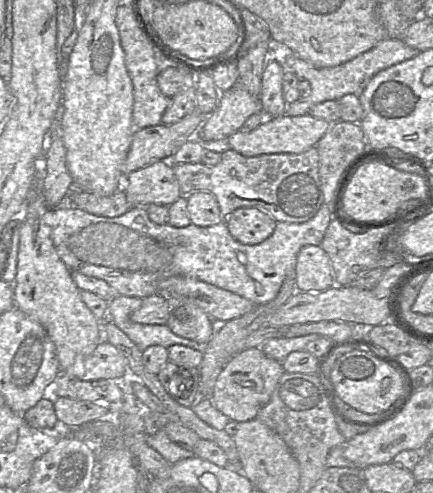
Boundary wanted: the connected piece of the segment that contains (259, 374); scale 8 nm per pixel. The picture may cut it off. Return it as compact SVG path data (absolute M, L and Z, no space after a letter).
M260 347L244 349L224 367L210 398L216 409L230 420L242 423L255 419L258 412L271 400L284 372L282 363L266 355Z

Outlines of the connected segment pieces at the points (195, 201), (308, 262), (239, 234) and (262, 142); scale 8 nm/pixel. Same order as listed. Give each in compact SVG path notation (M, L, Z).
M195 191L187 195L187 211L191 223L208 227L222 221L216 197L209 191Z
M304 246L297 258L295 286L297 292L321 292L334 287L331 260L321 246Z
M240 207L232 212L227 223L230 234L240 243L257 245L274 232L277 221L256 207Z
M308 114L300 116L283 115L266 117L256 129L250 132L237 131L227 137L231 149L246 157L263 154L301 154L318 143L332 124Z

